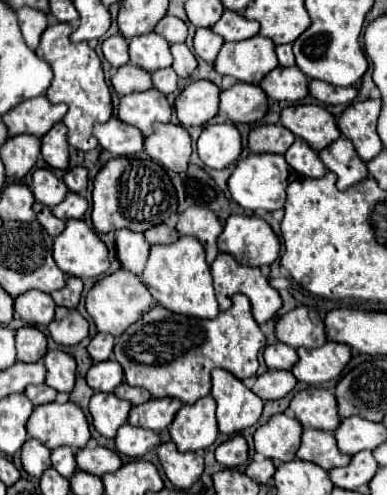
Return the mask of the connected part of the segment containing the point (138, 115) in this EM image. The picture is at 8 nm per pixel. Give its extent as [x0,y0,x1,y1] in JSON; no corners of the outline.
[119,87,171,137]

